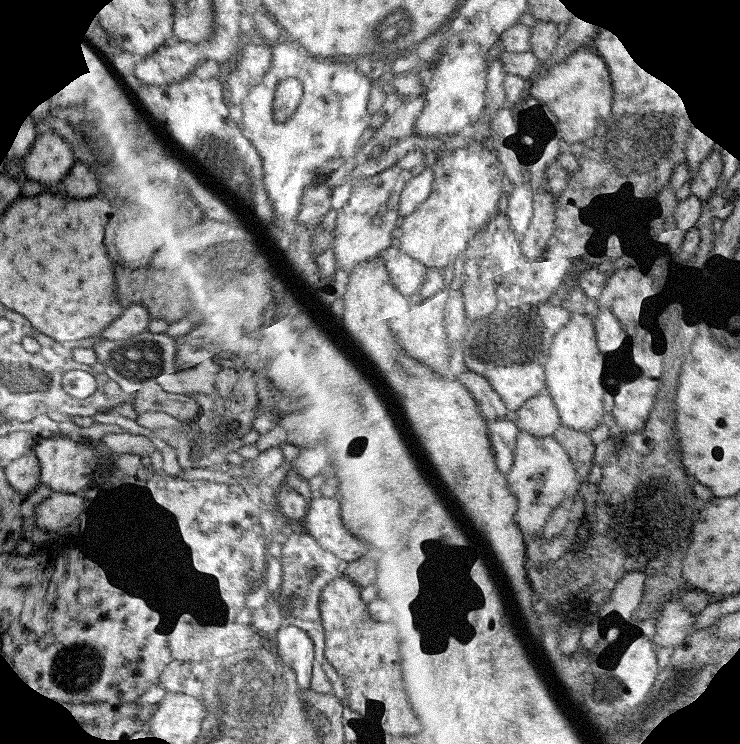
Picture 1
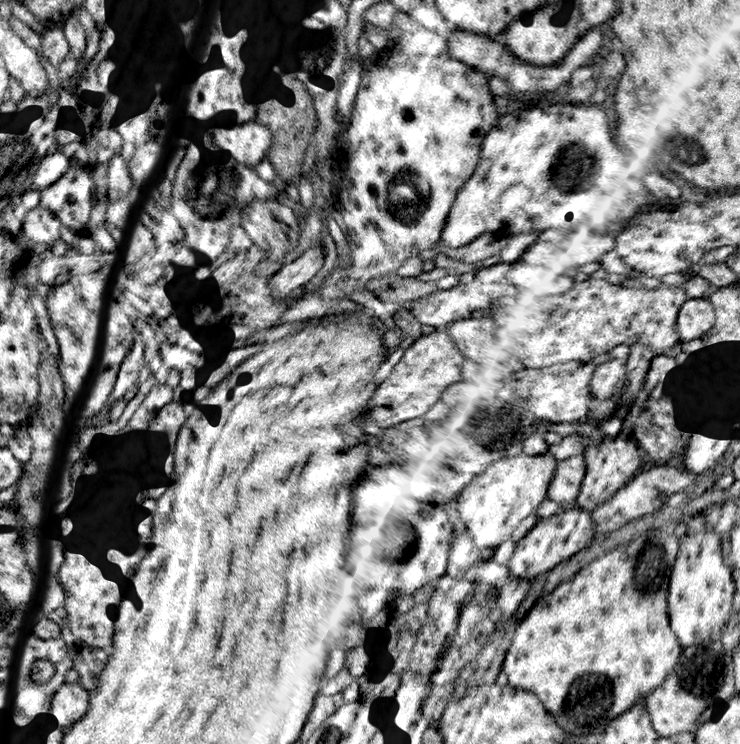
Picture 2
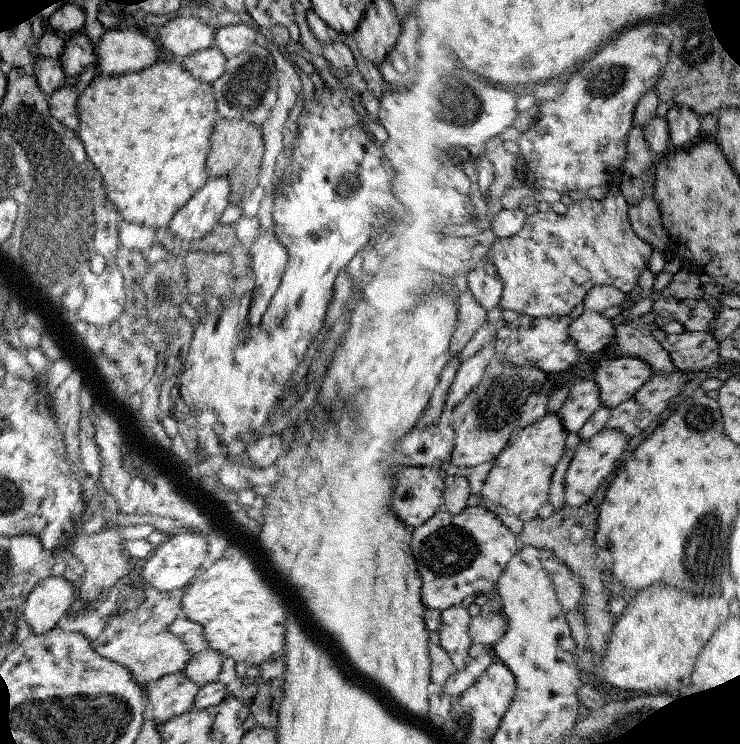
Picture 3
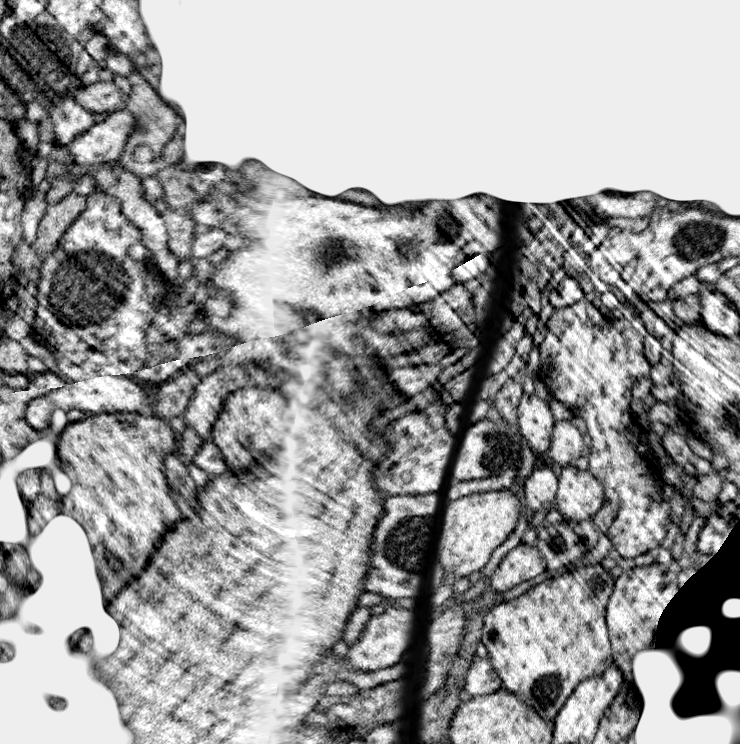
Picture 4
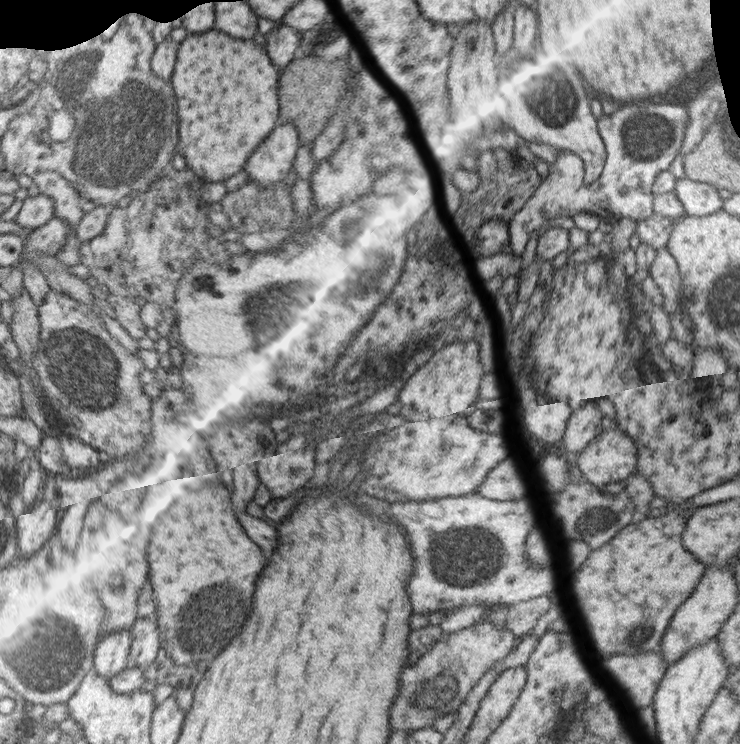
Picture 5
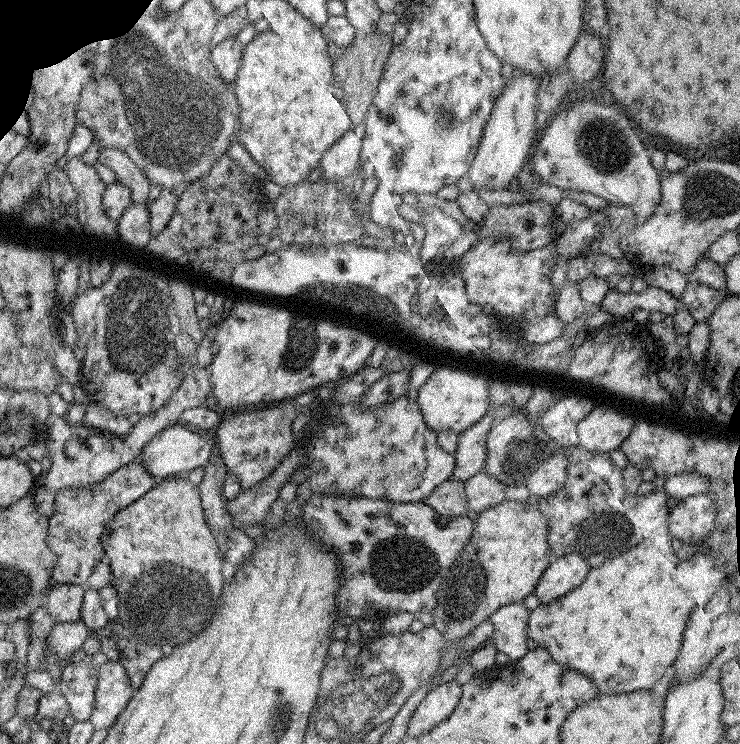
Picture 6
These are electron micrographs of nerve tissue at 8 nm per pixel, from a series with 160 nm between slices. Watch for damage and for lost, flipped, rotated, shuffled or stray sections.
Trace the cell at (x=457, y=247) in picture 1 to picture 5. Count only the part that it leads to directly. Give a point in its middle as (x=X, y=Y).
(x=585, y=341)

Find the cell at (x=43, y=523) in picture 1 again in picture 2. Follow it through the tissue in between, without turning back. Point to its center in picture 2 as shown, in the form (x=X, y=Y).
(x=38, y=224)

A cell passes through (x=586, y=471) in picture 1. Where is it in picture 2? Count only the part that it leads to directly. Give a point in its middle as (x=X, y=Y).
(x=464, y=554)

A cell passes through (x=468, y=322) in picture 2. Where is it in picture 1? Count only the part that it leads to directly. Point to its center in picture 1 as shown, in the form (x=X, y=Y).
(x=408, y=274)

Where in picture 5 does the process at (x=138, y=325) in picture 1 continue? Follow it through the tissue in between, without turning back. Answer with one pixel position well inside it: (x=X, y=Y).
(x=270, y=165)

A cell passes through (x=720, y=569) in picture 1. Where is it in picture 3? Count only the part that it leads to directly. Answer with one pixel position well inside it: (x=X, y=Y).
(x=659, y=645)

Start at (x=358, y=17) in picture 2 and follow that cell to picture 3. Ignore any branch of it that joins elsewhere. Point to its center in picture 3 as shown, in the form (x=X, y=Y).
(x=276, y=7)

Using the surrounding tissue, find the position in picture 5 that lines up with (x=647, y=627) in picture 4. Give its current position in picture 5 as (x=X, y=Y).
(x=738, y=547)

